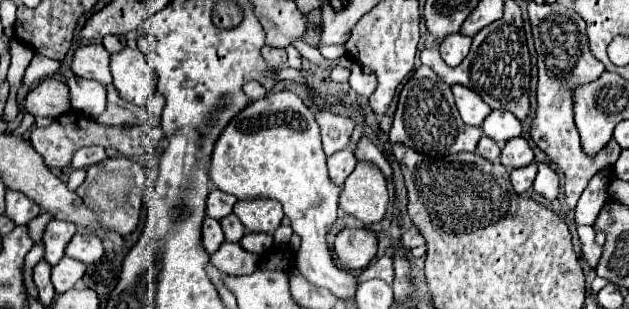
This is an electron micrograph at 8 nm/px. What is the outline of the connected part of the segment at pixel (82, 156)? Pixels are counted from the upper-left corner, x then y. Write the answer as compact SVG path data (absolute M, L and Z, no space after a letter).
M87 146L87 148L81 148L75 152L71 166L73 168L89 168L93 164L103 162L105 158L107 158L107 152L103 146Z

